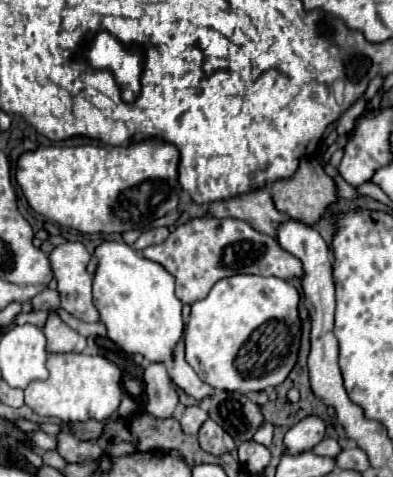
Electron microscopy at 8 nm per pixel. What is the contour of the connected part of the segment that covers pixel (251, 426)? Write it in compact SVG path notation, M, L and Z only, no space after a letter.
M216 391L210 397L208 415L216 421L236 443L252 441L258 427L264 423L260 407L242 393Z

